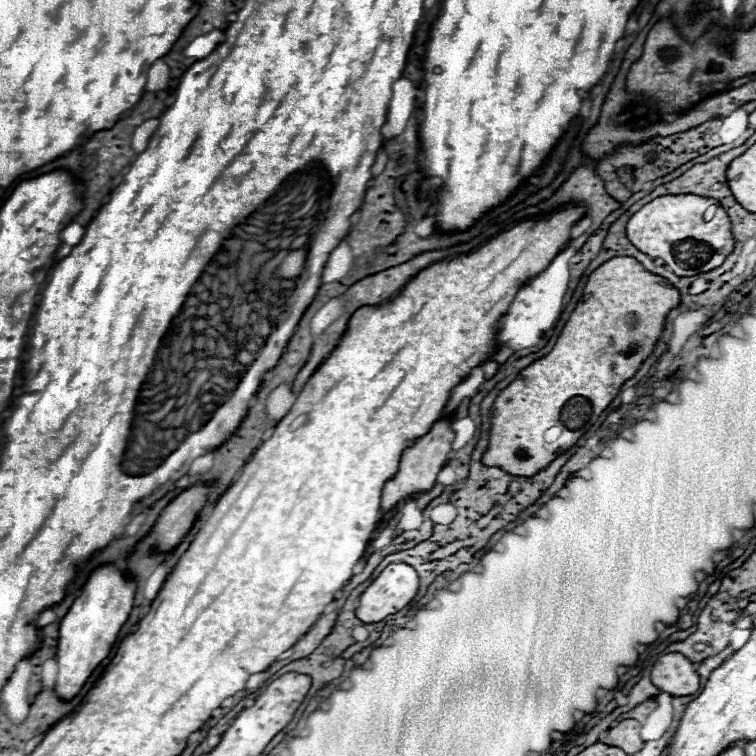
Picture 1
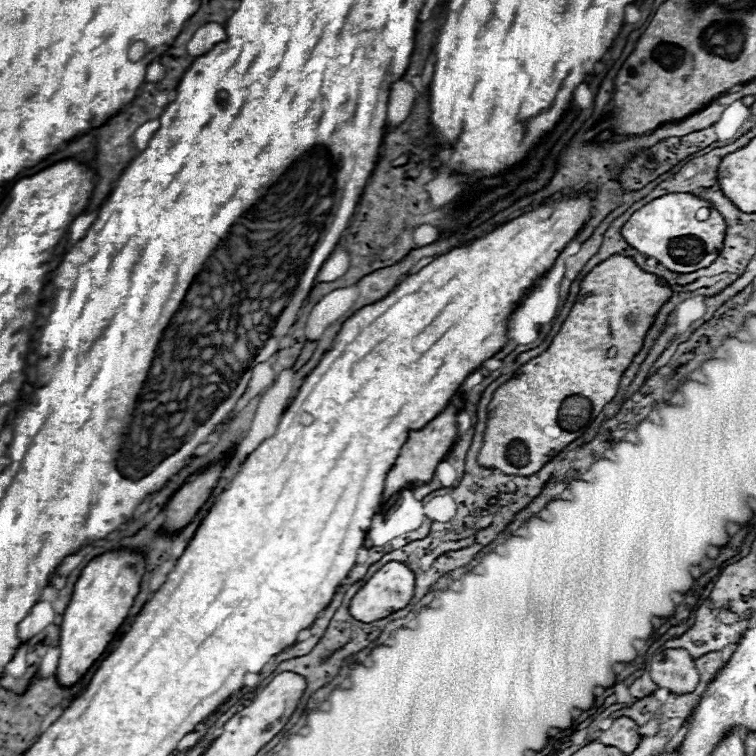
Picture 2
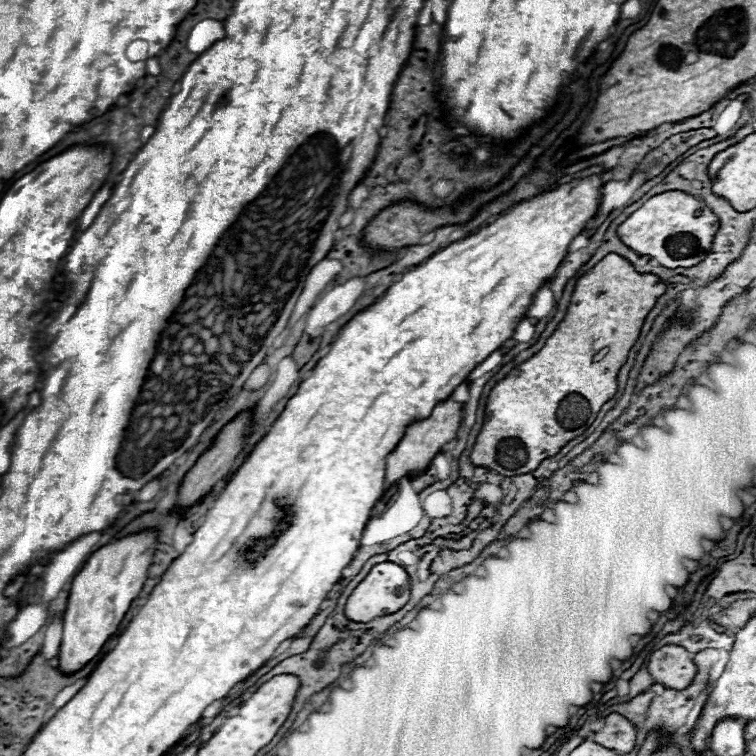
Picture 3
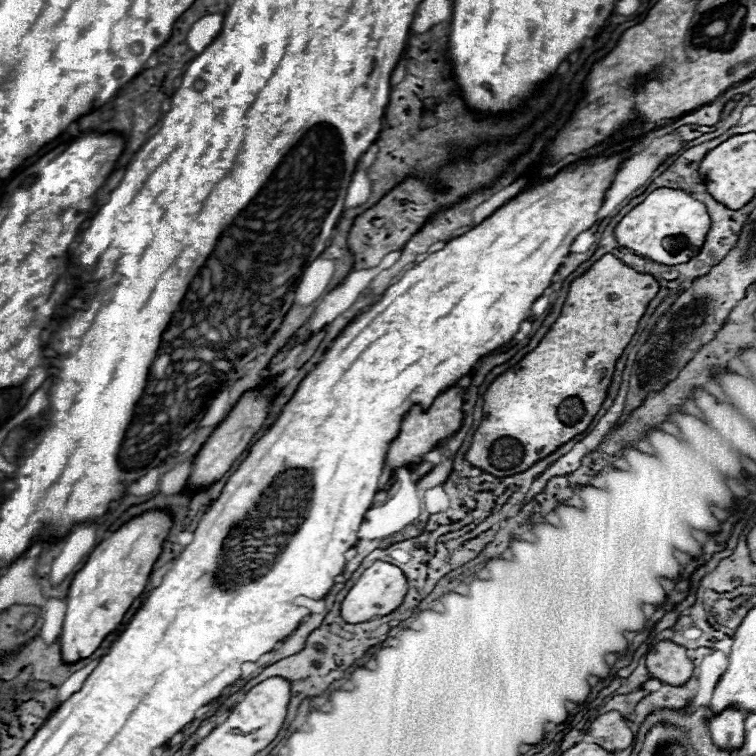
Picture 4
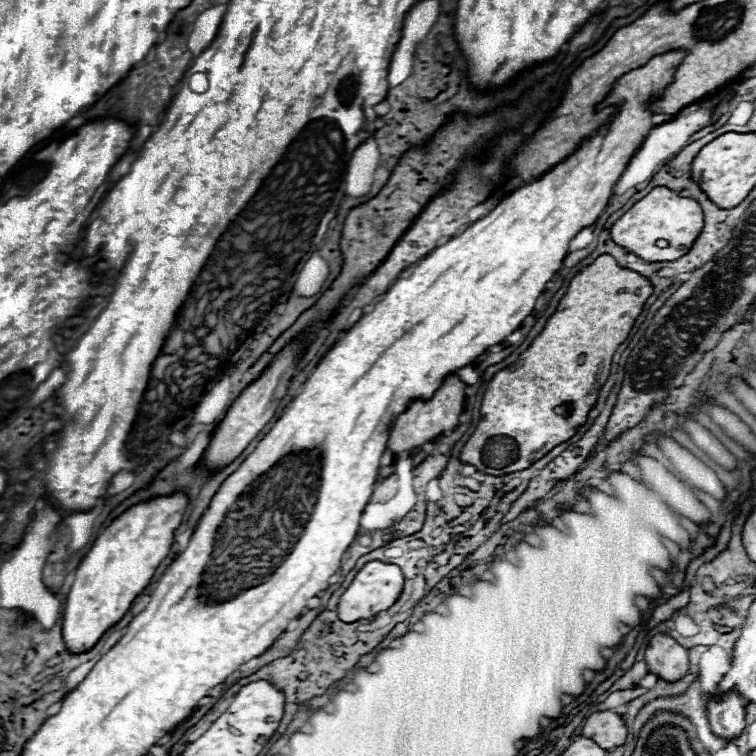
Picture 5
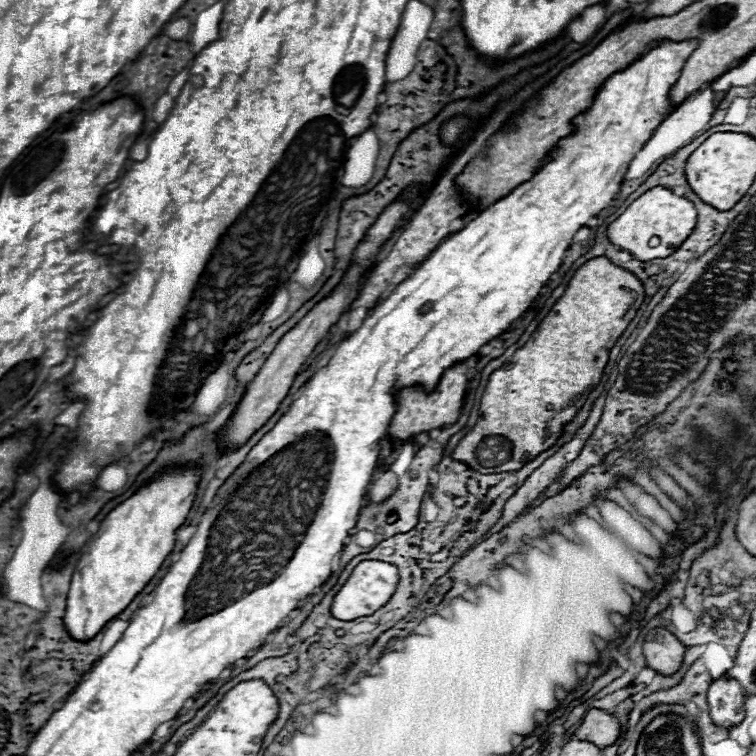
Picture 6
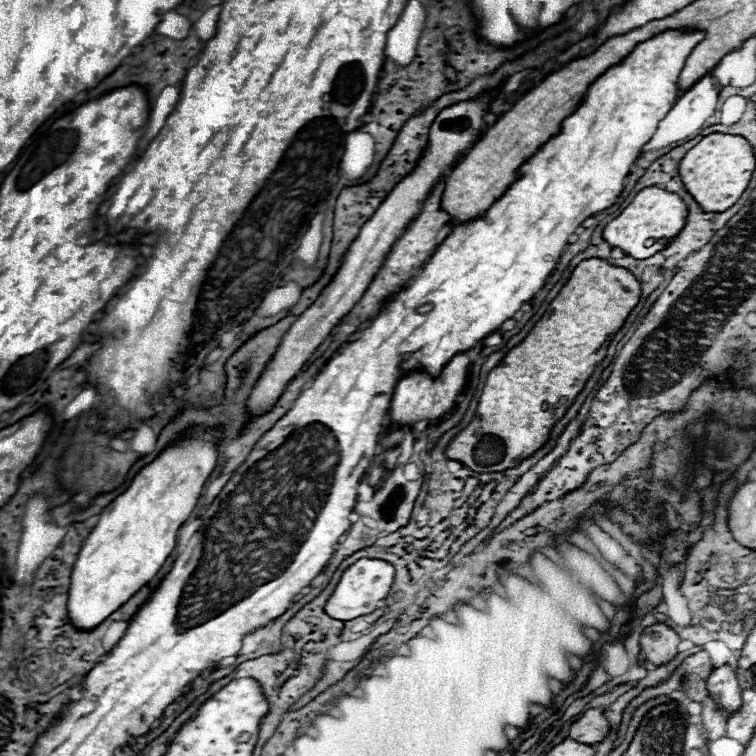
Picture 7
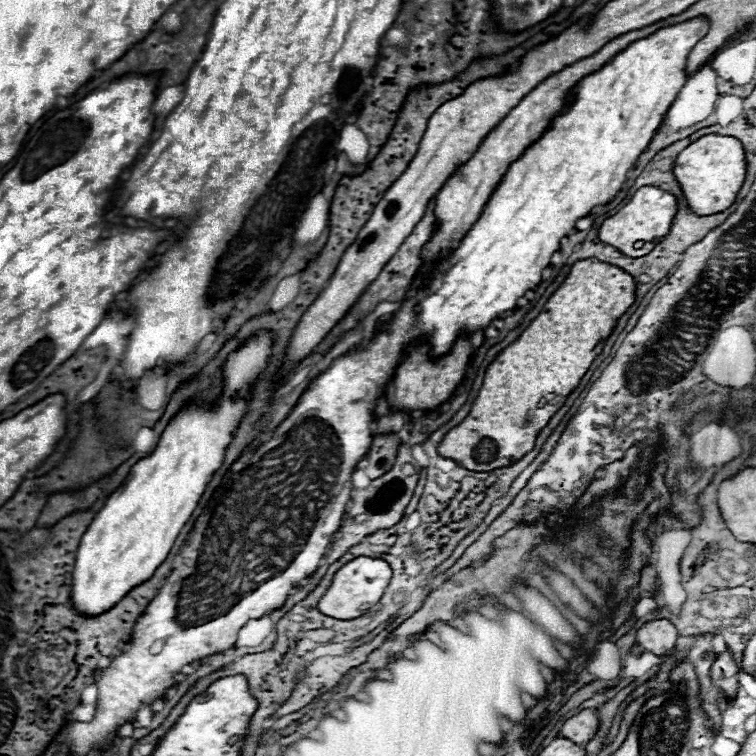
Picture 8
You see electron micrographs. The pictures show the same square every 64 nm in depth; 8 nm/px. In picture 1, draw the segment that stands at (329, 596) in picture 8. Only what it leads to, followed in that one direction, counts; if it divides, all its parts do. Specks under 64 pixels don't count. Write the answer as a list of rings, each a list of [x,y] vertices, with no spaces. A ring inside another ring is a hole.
[[[388,564],[372,584],[360,594],[356,618],[362,622],[380,622],[402,610],[418,592],[418,574],[408,564]]]

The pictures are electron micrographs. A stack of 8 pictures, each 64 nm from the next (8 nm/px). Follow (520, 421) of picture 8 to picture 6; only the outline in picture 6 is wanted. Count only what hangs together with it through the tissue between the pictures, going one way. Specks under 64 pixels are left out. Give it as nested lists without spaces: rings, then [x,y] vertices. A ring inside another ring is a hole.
[[[598,256],[582,264],[574,272],[566,292],[552,306],[548,316],[538,324],[538,330],[532,334],[532,338],[512,354],[506,366],[490,374],[484,396],[480,400],[480,420],[458,442],[452,452],[452,458],[464,462],[480,474],[500,474],[520,470],[524,462],[548,450],[560,436],[562,426],[584,404],[584,398],[590,388],[600,382],[600,372],[608,362],[608,358],[604,358],[604,348],[610,350],[614,346],[618,336],[634,318],[638,306],[644,302],[644,296],[646,294],[642,282],[632,272],[612,264],[608,258]]]

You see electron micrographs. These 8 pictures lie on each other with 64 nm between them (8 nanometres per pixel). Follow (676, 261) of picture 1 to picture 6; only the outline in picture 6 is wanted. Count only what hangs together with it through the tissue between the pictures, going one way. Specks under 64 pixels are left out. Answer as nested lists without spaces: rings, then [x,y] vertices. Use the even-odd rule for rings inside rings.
[[[654,186],[646,190],[640,198],[636,198],[622,212],[622,216],[618,216],[612,224],[608,224],[606,234],[614,246],[620,246],[622,250],[628,250],[634,258],[640,258],[642,262],[646,262],[654,258],[664,258],[670,252],[674,252],[688,238],[694,224],[696,224],[696,208],[690,200],[672,194],[668,188]],[[652,236],[660,238],[660,244],[654,248],[648,246],[648,240]]]

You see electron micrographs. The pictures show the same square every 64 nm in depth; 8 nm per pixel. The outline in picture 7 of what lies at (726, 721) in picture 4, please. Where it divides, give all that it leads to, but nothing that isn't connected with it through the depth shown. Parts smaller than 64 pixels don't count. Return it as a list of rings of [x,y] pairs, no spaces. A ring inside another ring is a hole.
[[[728,664],[718,666],[710,672],[708,676],[708,692],[710,696],[716,700],[716,704],[726,712],[734,712],[740,708],[742,704],[742,686],[736,678],[736,670]]]

